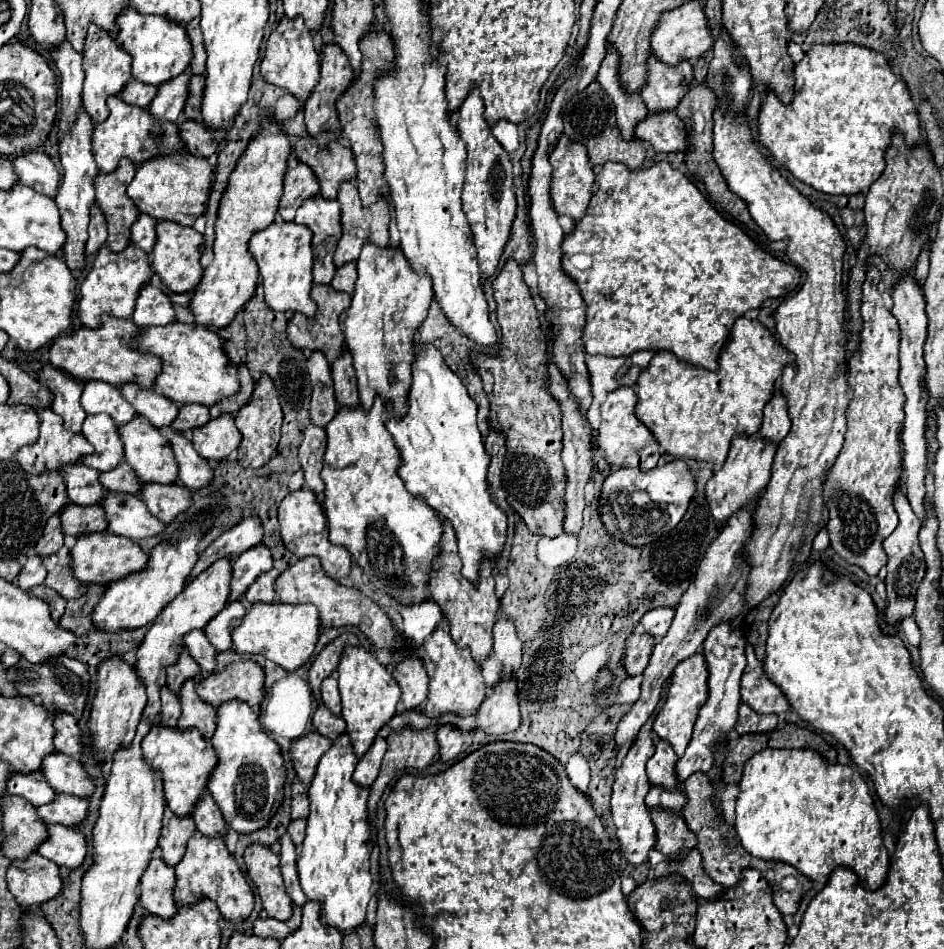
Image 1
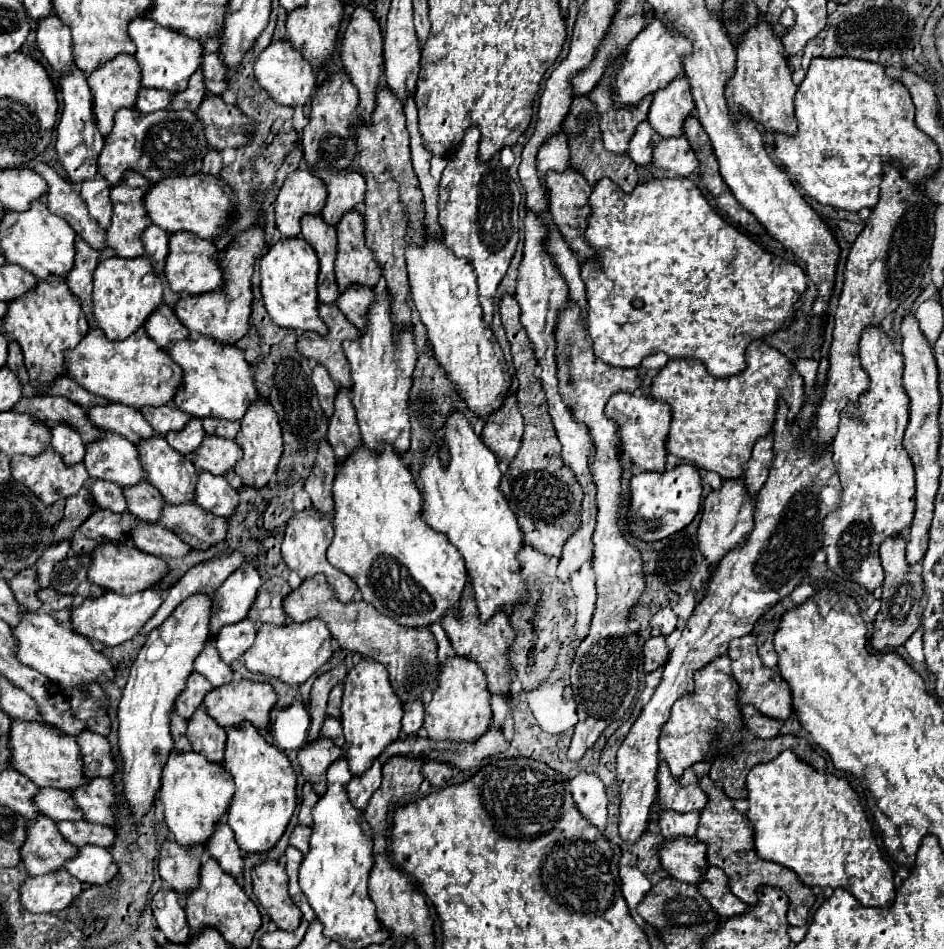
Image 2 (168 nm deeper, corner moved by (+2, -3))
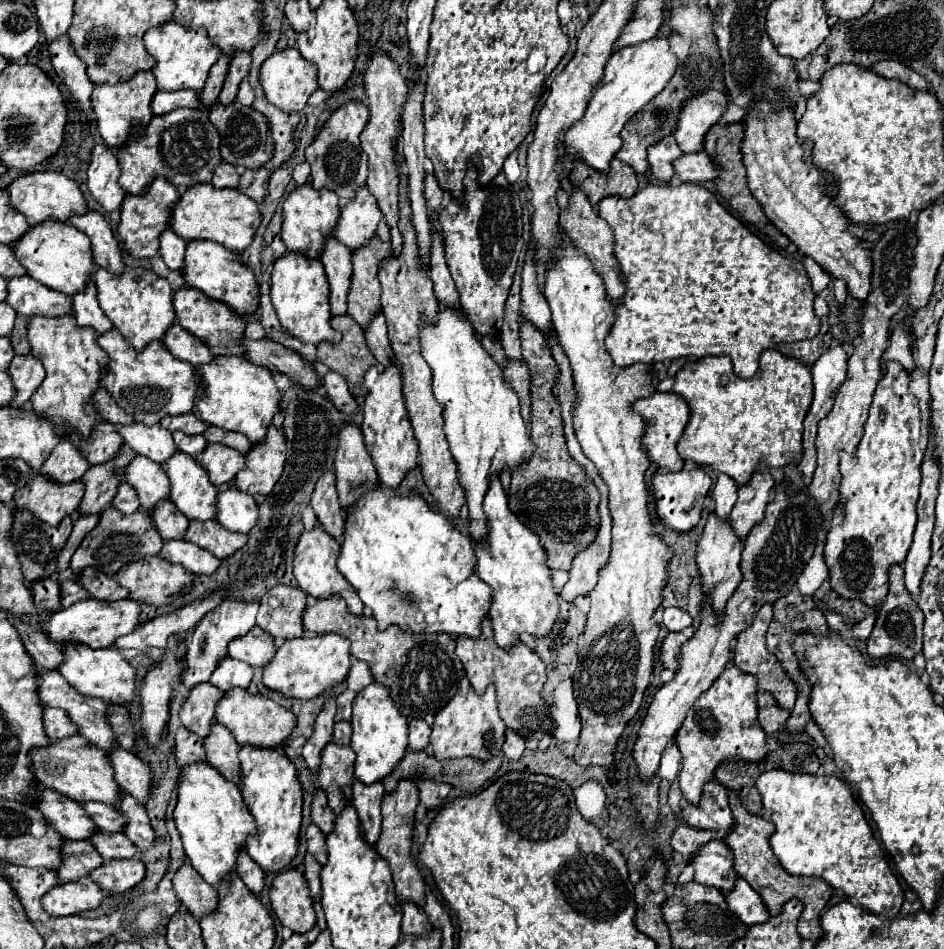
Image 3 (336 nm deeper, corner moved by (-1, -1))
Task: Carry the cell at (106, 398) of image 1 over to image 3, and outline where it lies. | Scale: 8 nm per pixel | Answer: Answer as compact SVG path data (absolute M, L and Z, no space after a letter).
M135 423L119 427L119 433L137 455L145 455L155 463L165 463L177 451L171 433L161 425L147 427L143 423Z

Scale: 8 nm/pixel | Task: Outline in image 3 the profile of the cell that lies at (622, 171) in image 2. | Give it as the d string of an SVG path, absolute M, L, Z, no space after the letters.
M619 159L611 161L611 173L595 173L593 169L587 169L581 161L575 163L575 169L571 173L573 187L581 189L593 207L605 197L619 195L619 197L633 197L637 191L637 175L635 171L627 165L621 163Z

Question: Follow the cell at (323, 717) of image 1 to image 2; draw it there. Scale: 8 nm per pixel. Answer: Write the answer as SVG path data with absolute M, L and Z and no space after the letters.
M326 717L326 719L324 719L324 725L322 725L320 735L322 735L322 737L332 739L338 747L344 747L344 735L342 735L342 725L340 725L340 719Z

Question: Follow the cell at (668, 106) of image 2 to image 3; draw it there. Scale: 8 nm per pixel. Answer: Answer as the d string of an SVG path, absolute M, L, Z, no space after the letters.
M707 89L685 103L685 107L679 113L679 125L673 133L683 153L703 151L705 135L713 125L721 121L725 107L725 95L715 89Z

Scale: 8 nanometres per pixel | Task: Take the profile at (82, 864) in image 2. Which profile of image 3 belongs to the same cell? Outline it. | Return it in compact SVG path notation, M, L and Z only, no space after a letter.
M139 859L129 861L105 861L95 873L89 875L103 891L123 893L133 889L145 877L145 863Z

